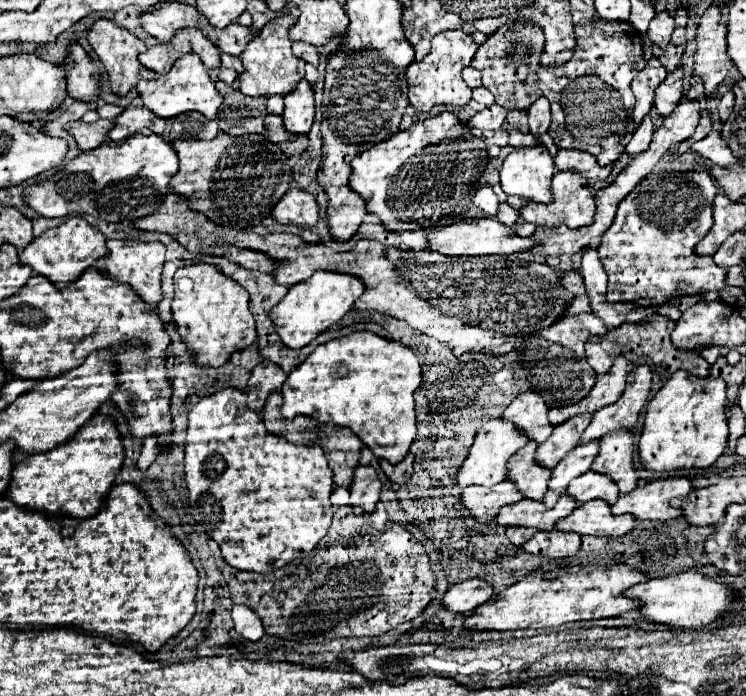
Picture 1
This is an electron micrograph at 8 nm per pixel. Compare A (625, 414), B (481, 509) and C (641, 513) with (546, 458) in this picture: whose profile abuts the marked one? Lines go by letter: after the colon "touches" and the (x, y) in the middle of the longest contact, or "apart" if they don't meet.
A: touches (585, 429)
B: apart
C: apart

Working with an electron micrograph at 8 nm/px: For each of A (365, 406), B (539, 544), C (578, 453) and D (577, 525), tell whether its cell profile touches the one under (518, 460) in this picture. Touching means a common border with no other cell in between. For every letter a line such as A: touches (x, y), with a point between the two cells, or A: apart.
A: apart
B: apart
C: touches (547, 484)
D: apart

